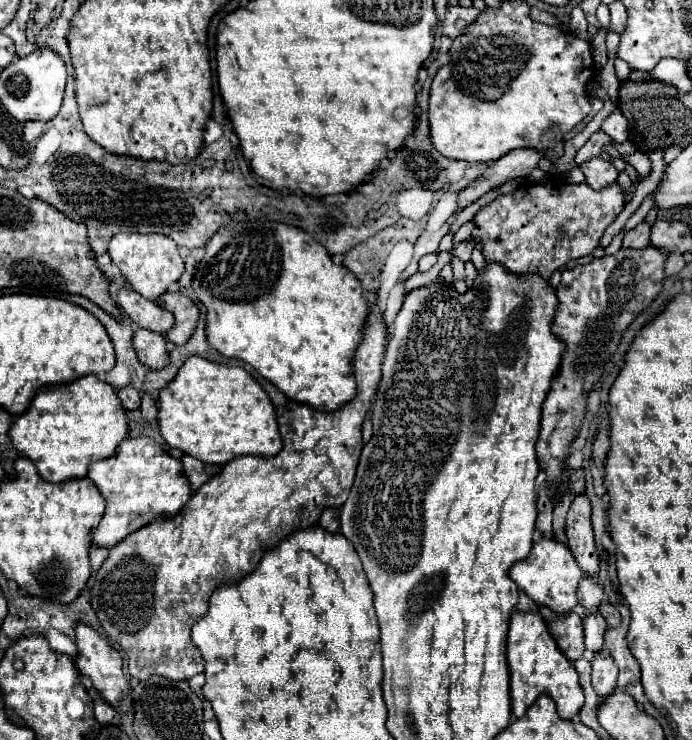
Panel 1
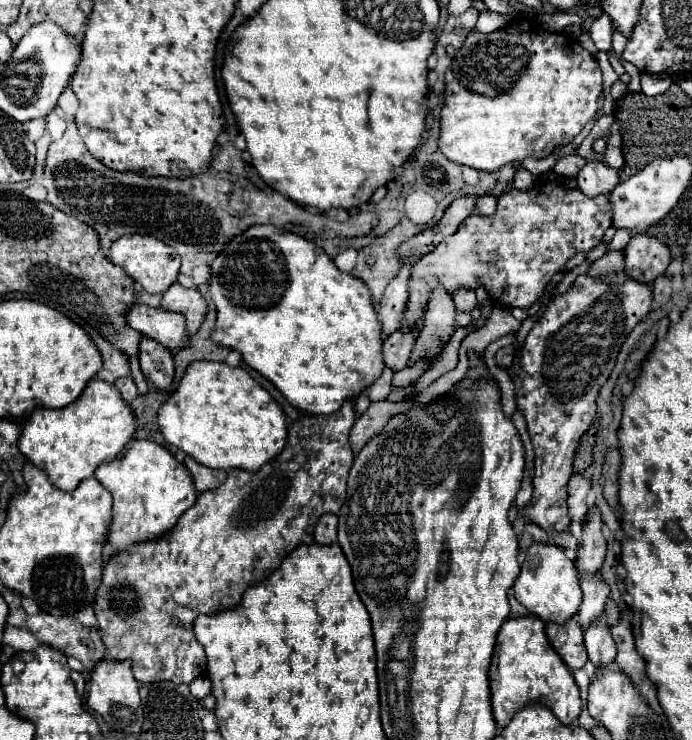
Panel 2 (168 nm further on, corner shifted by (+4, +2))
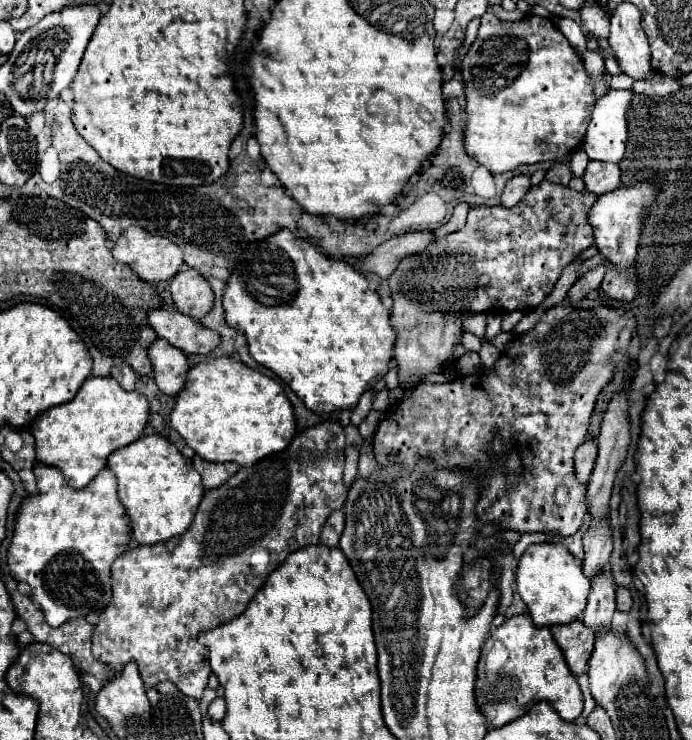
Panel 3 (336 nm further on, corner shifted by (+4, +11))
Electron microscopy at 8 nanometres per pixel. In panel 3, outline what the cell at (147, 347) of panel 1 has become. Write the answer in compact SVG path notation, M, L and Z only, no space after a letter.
M155 339L149 347L149 361L153 365L157 387L165 395L177 395L179 389L183 389L185 385L189 369L187 355L181 349L167 343L165 339Z

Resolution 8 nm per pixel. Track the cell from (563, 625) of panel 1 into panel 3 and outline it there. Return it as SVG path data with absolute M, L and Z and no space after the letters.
M579 619L565 623L565 625L553 625L551 633L553 633L557 645L561 647L569 669L575 675L583 673L587 669L587 661L593 653L595 635Z

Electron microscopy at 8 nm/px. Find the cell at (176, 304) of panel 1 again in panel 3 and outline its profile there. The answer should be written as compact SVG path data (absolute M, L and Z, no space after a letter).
M195 269L179 271L171 279L171 295L175 307L195 321L205 317L213 307L213 291Z

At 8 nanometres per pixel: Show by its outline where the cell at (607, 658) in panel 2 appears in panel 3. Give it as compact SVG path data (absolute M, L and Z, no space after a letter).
M603 573L595 581L591 581L589 601L583 611L583 623L593 633L609 631L613 613L615 613L615 583L611 579L611 573Z

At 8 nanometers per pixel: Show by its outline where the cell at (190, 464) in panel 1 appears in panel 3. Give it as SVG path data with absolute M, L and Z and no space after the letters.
M195 455L191 463L193 463L193 469L203 477L203 487L207 491L223 485L223 481L227 481L239 469L235 463L211 463L201 459L199 455Z

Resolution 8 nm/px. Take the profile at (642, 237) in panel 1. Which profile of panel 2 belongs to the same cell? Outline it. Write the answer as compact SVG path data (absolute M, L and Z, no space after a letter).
M615 250L615 252L607 252L601 260L593 262L587 274L589 276L603 276L603 274L609 274L609 272L615 272L621 268L623 268L623 254L621 254L621 250Z

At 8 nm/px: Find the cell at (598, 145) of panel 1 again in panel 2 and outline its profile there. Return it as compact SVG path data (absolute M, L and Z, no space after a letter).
M571 154L571 156L563 156L563 158L555 164L553 172L559 174L559 176L565 176L565 178L575 178L581 168L583 168L583 158L577 156L577 154Z

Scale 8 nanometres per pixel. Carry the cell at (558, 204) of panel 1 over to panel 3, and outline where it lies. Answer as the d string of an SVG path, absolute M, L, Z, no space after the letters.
M543 181L541 185L537 187L531 187L527 191L527 195L513 207L503 207L503 205L495 205L495 207L473 207L469 211L469 217L467 217L467 223L463 229L455 231L455 233L449 233L445 239L437 239L431 249L425 251L425 255L409 255L405 257L399 267L393 271L393 275L389 277L389 287L391 287L391 293L393 293L393 311L391 311L391 327L395 329L397 333L397 341L395 341L395 359L399 363L399 385L403 389L411 387L413 383L421 381L427 373L439 373L443 371L443 367L447 367L447 363L453 363L453 345L459 343L461 339L461 323L463 323L463 315L469 313L469 311L531 311L535 309L537 305L541 305L541 301L551 293L555 281L561 277L563 269L581 253L585 251L587 247L593 245L593 229L589 225L589 209L591 205L595 203L597 195L595 193L589 193L589 191L573 191L565 185L557 185L557 183L551 183L551 181Z

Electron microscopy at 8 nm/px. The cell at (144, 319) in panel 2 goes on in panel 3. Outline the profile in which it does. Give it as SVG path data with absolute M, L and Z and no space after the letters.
M149 309L147 321L161 339L167 339L171 345L183 353L209 353L217 347L219 335L211 329L205 329L199 321L179 313L175 309Z

